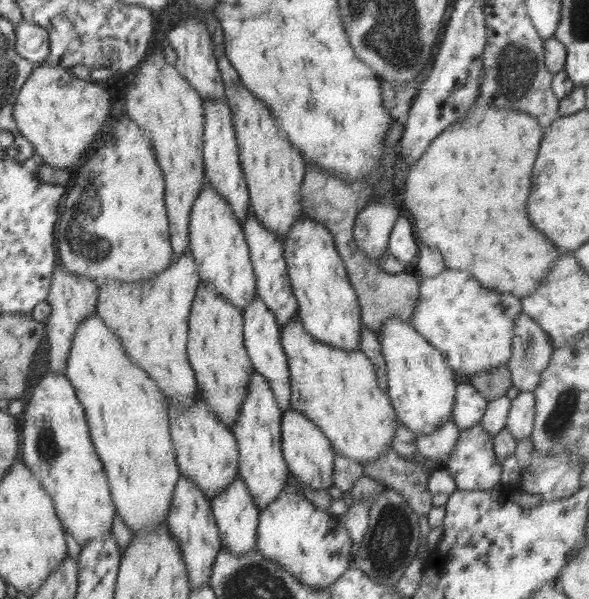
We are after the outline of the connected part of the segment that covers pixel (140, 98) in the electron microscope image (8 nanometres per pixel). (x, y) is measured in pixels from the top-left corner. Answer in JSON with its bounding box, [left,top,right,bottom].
[126,46,204,255]

